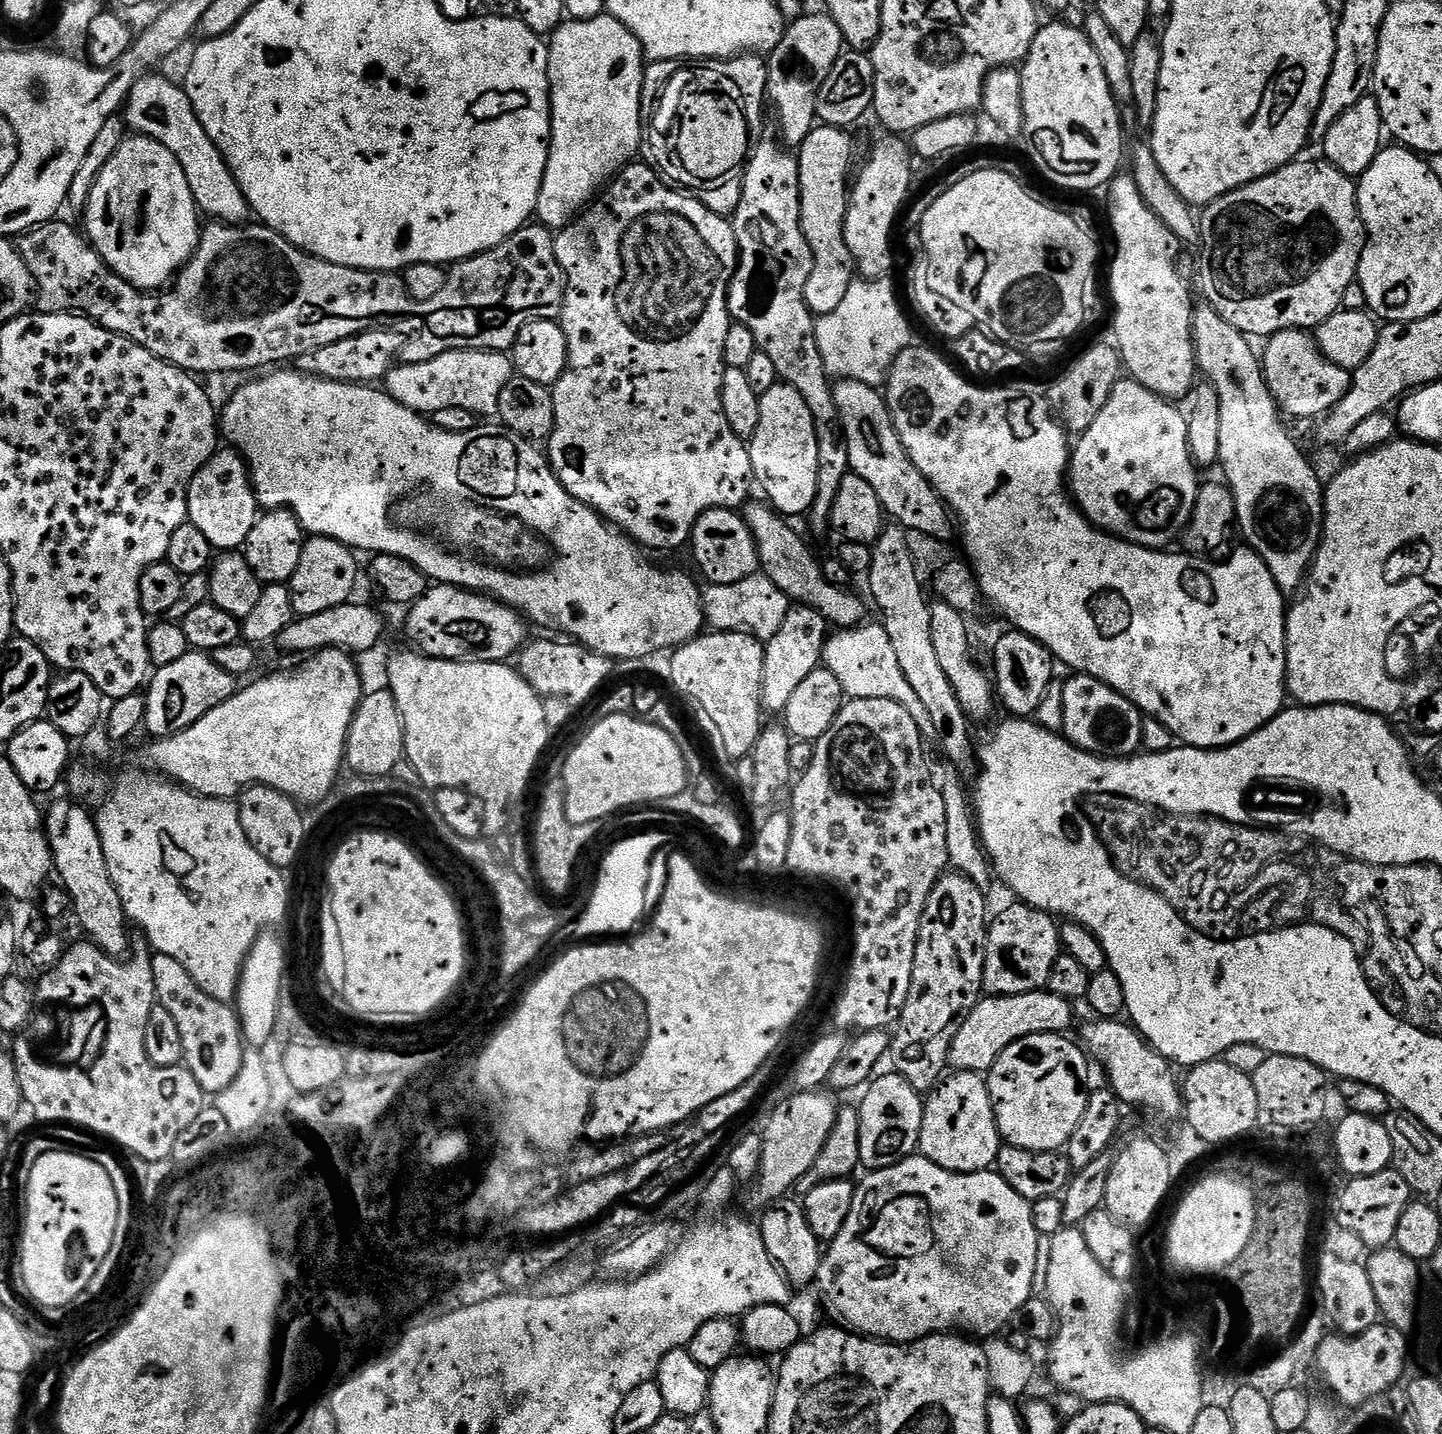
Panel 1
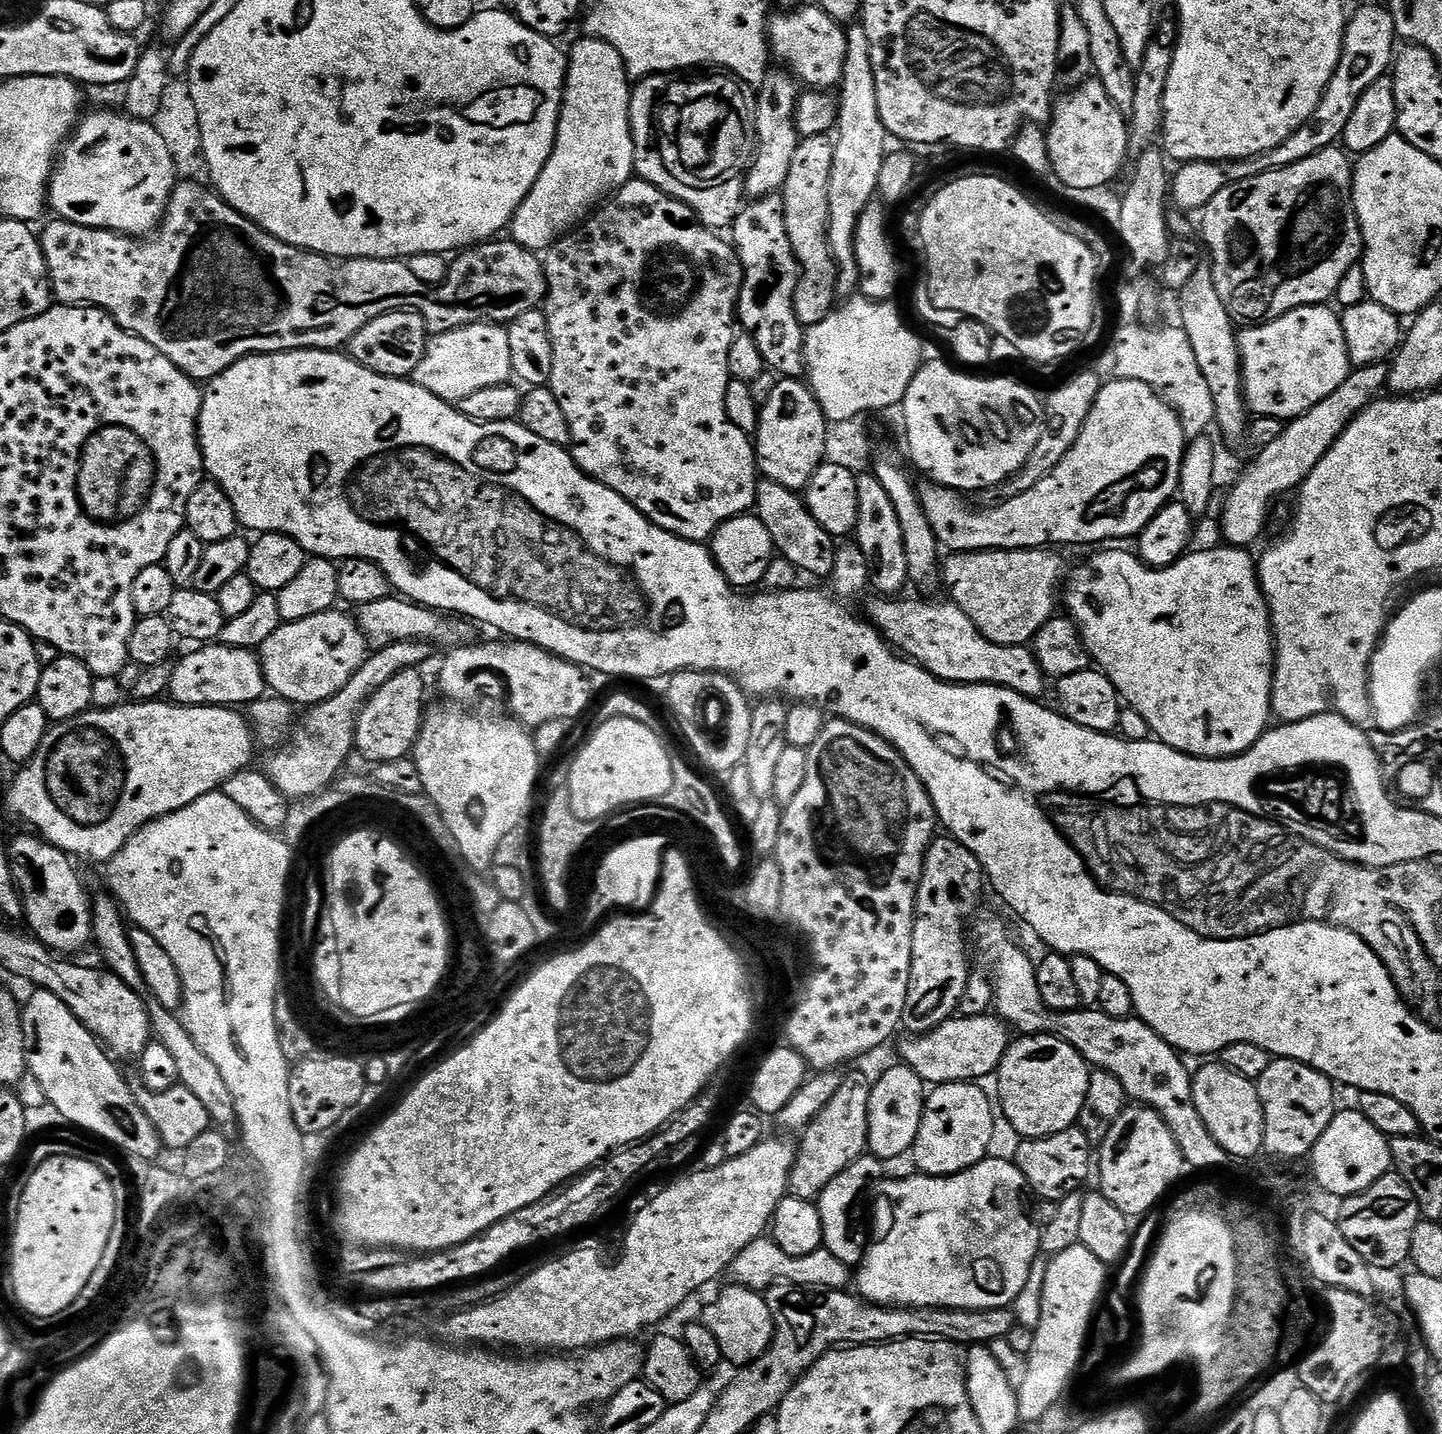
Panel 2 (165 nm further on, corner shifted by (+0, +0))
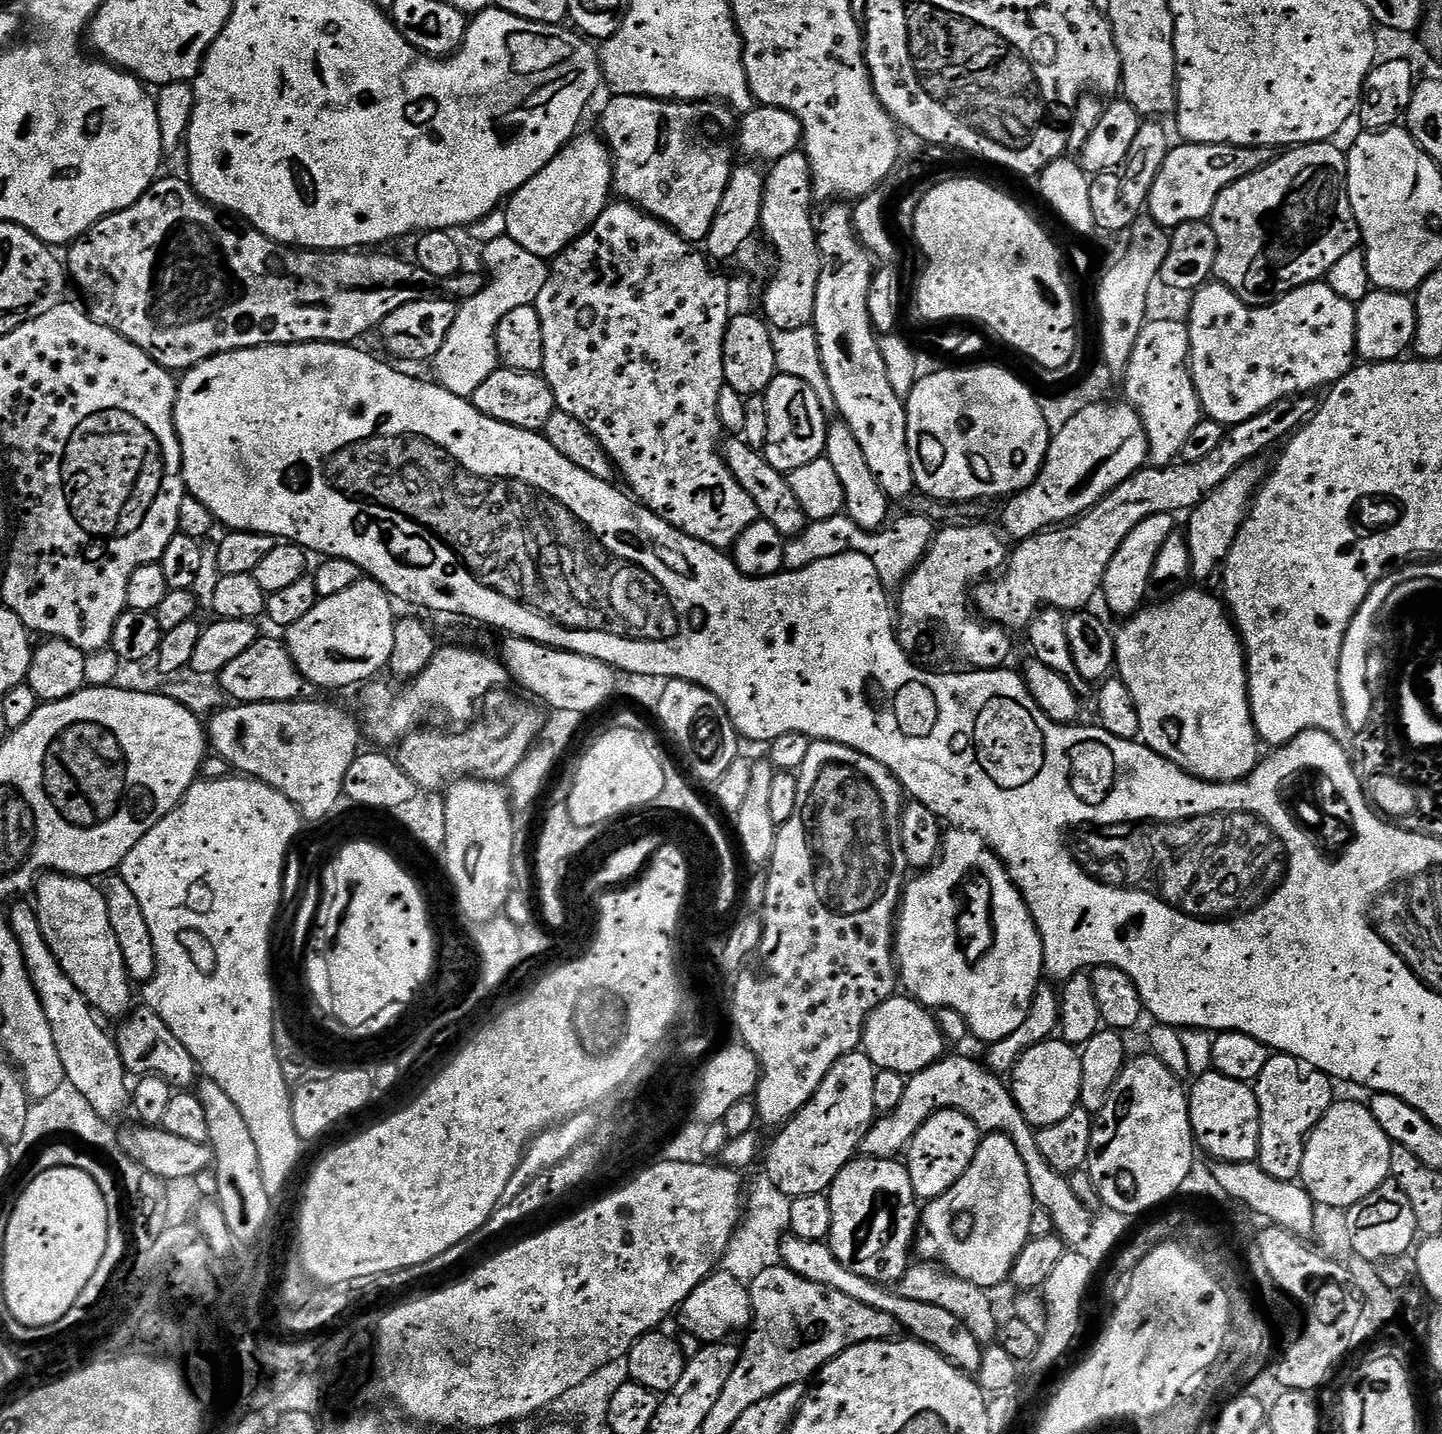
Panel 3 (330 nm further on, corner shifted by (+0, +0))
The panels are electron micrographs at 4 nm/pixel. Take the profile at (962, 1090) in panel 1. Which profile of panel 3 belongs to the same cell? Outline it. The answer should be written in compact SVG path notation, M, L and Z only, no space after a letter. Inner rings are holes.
M953 1108L934 1113L914 1134L906 1149L906 1167L914 1186L917 1201L927 1202L946 1194L970 1166L982 1139L980 1127L974 1121Z

